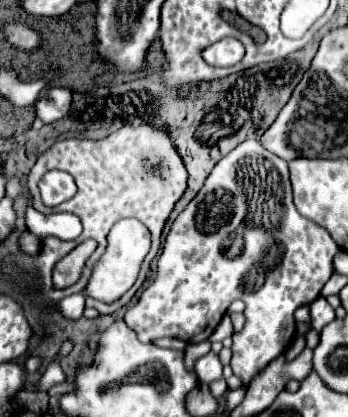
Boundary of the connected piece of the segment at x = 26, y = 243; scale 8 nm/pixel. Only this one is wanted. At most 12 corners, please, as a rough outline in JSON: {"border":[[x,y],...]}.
{"border":[[24,231],[18,247],[26,253],[36,251],[36,237]]}

